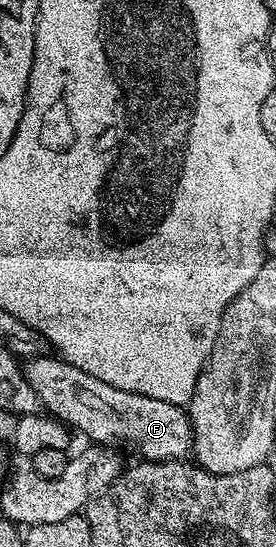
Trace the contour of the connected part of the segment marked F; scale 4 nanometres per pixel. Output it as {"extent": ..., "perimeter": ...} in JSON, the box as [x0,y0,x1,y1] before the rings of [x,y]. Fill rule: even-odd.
{"extent":[23,356,193,462],"perimeter":[[[59,356],[45,357],[28,359],[23,369],[27,384],[31,384],[31,392],[35,392],[42,407],[58,422],[74,431],[82,430],[93,444],[109,444],[112,438],[117,442],[126,442],[141,453],[142,459],[151,462],[166,462],[172,458],[185,460],[190,457],[193,429],[189,415],[182,407],[167,400],[155,400],[151,396],[111,388],[111,384],[103,384],[103,380],[87,376],[83,368],[75,368]]]}

